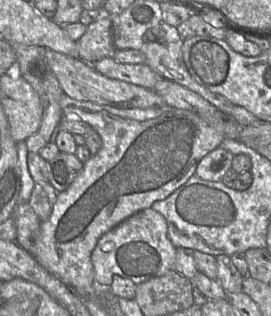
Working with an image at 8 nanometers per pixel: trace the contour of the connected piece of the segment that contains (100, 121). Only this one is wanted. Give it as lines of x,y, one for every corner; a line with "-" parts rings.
65,93
60,99
60,106
63,112
63,118
78,118
92,126
92,128
100,135
102,139
102,147
96,154
90,156
90,158
84,162
82,170
72,184
65,191
58,193
49,218
41,222
40,233
31,254
44,269
58,278
62,283
71,288
77,294
83,298
92,298
94,290
94,268
91,262
91,253
96,247
99,238
133,214
150,208
155,201
160,201
170,196
176,189
185,184
188,179
195,174
198,163
204,156
214,149
220,147
221,143
227,138
237,140
239,133
244,126
227,115
225,115
224,118
219,120
217,123
207,123
194,112
177,109
170,106
147,109
119,108
111,105
101,105
91,101
79,101
69,97

